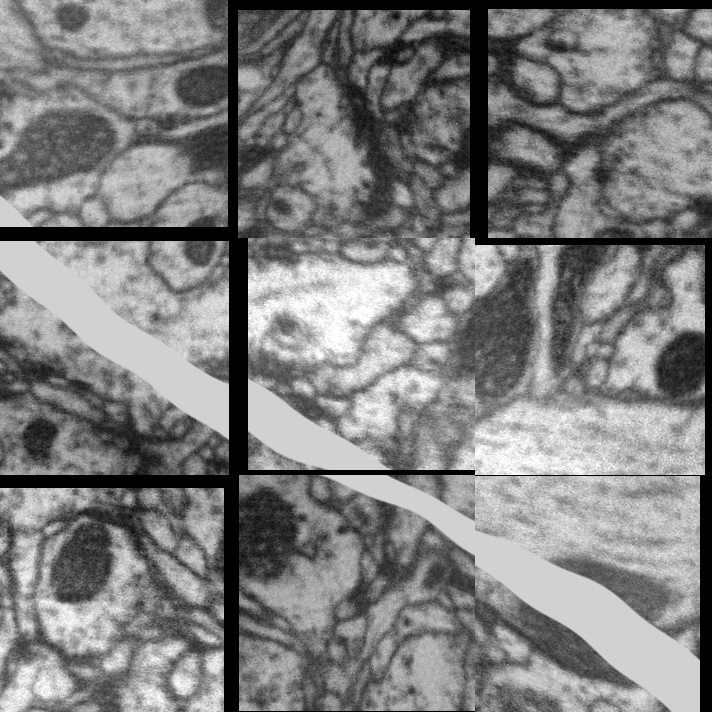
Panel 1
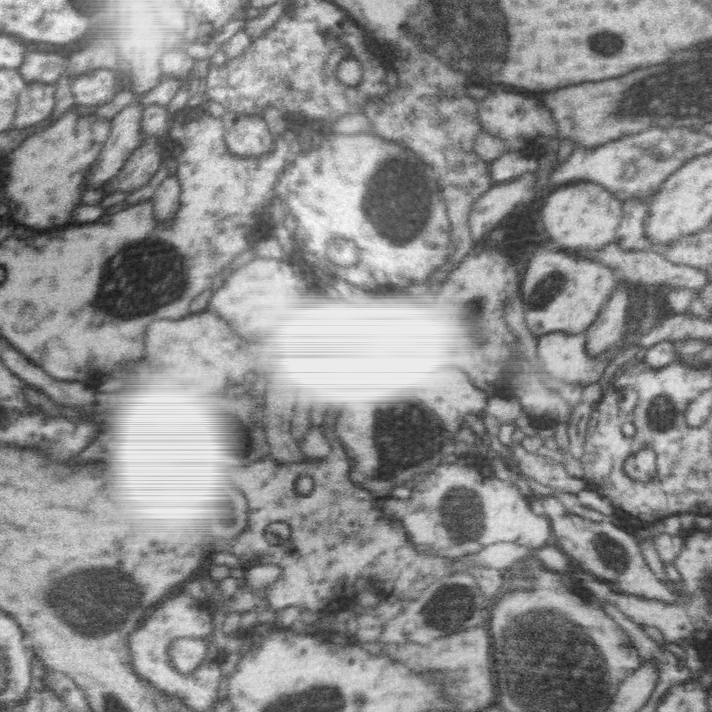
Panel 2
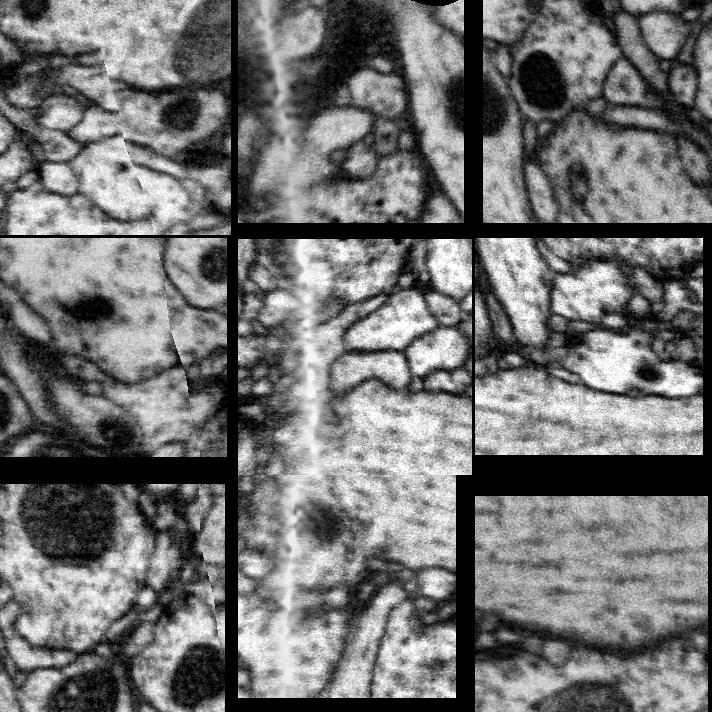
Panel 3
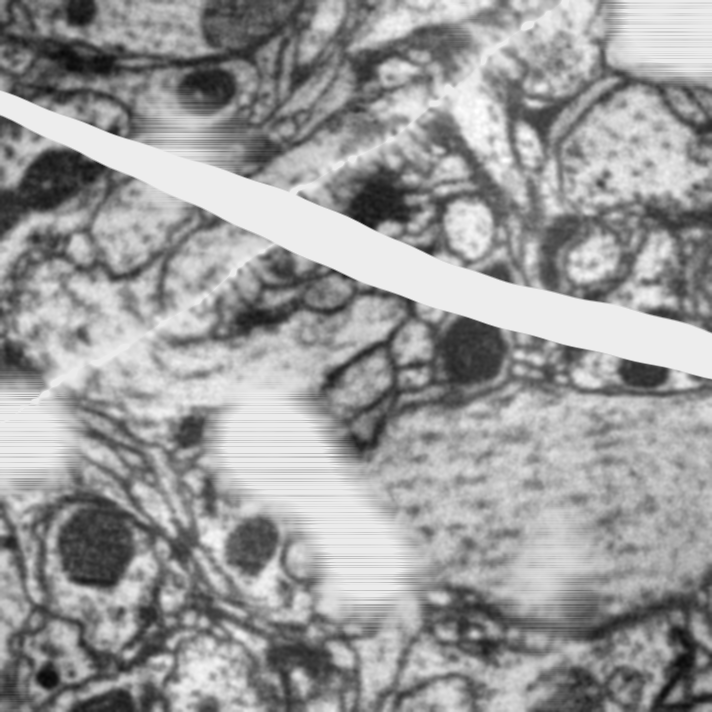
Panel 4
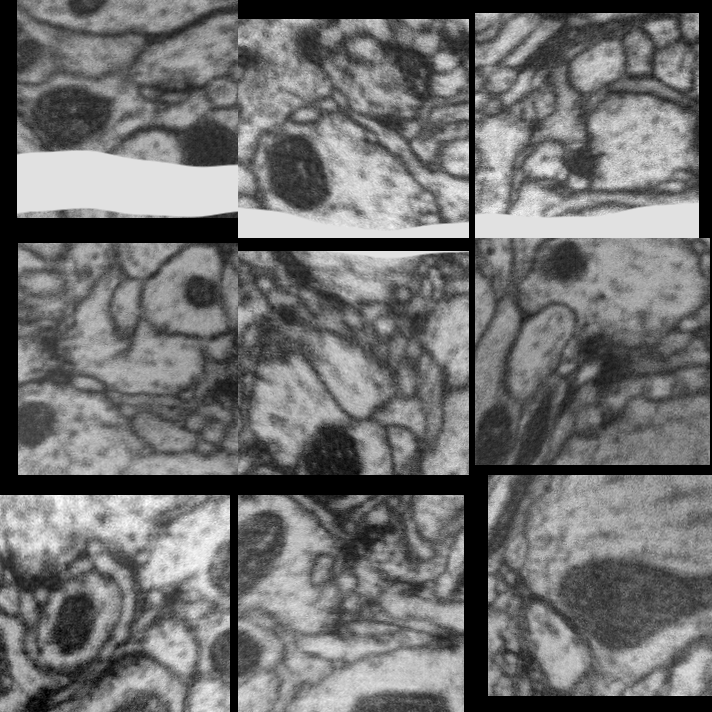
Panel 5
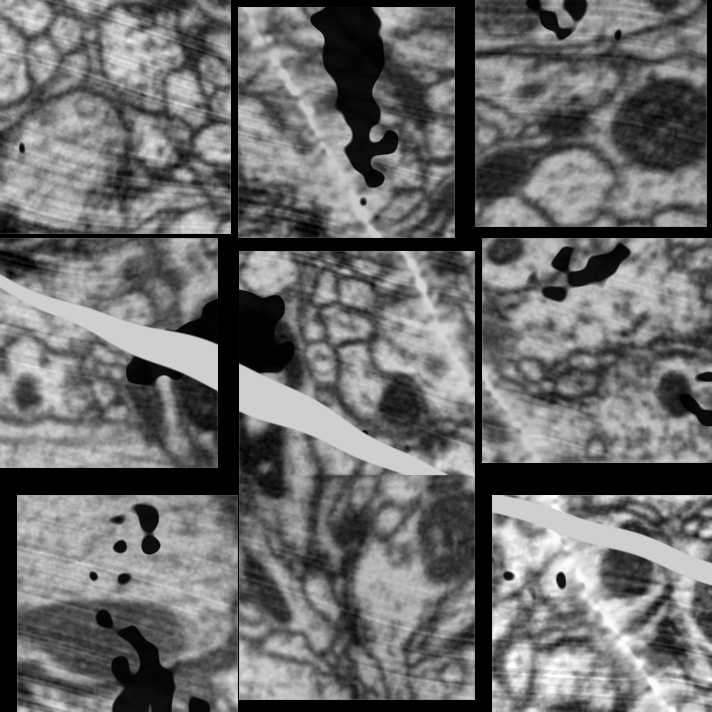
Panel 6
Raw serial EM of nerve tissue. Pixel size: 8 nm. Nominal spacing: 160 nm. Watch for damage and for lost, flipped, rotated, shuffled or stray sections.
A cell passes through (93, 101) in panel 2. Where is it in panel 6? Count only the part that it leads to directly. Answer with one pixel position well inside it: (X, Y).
(136, 55)

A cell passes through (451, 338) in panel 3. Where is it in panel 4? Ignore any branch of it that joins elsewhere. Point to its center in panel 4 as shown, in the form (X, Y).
(413, 342)

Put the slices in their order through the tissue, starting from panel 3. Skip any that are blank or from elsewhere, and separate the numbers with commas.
3, 4, 1, 6, 5, 2

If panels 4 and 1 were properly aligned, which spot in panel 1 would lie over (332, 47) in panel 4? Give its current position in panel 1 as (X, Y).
(327, 46)

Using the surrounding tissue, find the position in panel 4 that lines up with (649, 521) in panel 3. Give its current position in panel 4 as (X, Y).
(624, 472)

